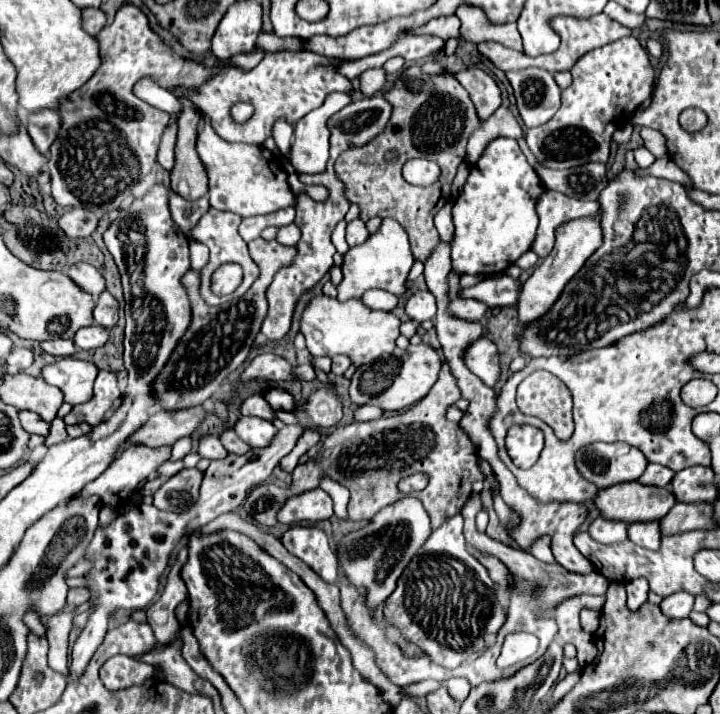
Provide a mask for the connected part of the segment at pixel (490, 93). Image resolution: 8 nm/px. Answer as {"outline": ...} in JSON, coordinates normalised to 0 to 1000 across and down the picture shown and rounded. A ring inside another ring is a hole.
{"outline":[[[651,92],[635,104],[629,104],[657,137],[663,160],[668,168],[676,168],[696,148],[696,129],[688,112],[663,92]]]}

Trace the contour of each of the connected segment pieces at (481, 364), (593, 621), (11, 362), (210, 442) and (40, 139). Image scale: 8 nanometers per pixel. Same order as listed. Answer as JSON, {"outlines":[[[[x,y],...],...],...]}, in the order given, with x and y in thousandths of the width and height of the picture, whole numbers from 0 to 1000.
{"outlines":[[[[668,471],[657,485],[651,485],[651,493],[646,493],[646,510],[651,510],[651,518],[665,527],[679,543],[685,543],[696,529],[690,485],[674,471]]],[[[810,854],[807,857],[807,877],[813,885],[824,888],[832,880],[832,860],[824,854]]],[[[21,487],[18,496],[10,501],[10,521],[13,524],[24,524],[24,521],[32,521],[38,518],[43,510],[46,510],[46,490],[38,490],[38,487]]],[[[282,611],[276,616],[276,639],[290,641],[290,644],[310,644],[315,641],[315,630],[310,627],[307,616],[301,611]]],[[[57,154],[38,162],[38,185],[49,202],[49,207],[65,218],[68,204],[79,193],[82,185],[82,160],[71,154]]]]}

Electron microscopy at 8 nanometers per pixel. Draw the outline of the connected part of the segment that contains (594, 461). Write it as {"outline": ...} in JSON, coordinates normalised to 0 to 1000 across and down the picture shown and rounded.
{"outline":[[[829,619],[801,633],[801,653],[807,664],[821,672],[832,686],[863,675],[888,672],[899,650],[901,647],[890,636],[890,630],[865,619]]]}

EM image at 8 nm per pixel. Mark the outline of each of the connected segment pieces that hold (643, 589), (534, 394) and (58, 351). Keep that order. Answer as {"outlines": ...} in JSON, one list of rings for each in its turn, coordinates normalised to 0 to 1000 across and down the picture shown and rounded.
{"outlines":[[[[896,810],[876,812],[871,818],[871,849],[876,854],[888,854],[899,843],[899,832],[901,832],[901,815]]],[[[740,521],[718,546],[718,566],[726,580],[757,588],[776,616],[790,616],[796,608],[793,549],[763,521]]],[[[74,473],[65,479],[57,479],[57,487],[76,501],[96,501],[104,496],[101,476],[90,476],[90,473]]]]}

